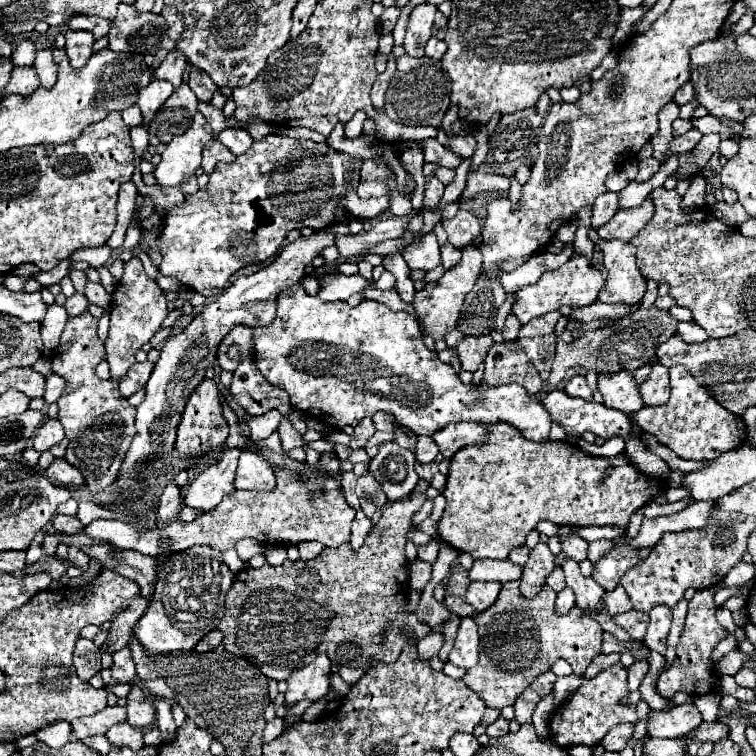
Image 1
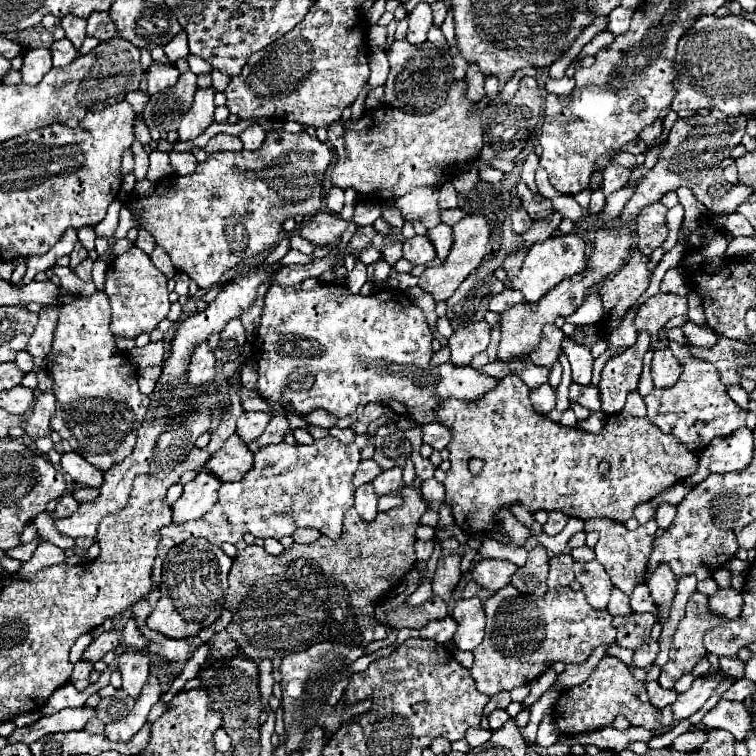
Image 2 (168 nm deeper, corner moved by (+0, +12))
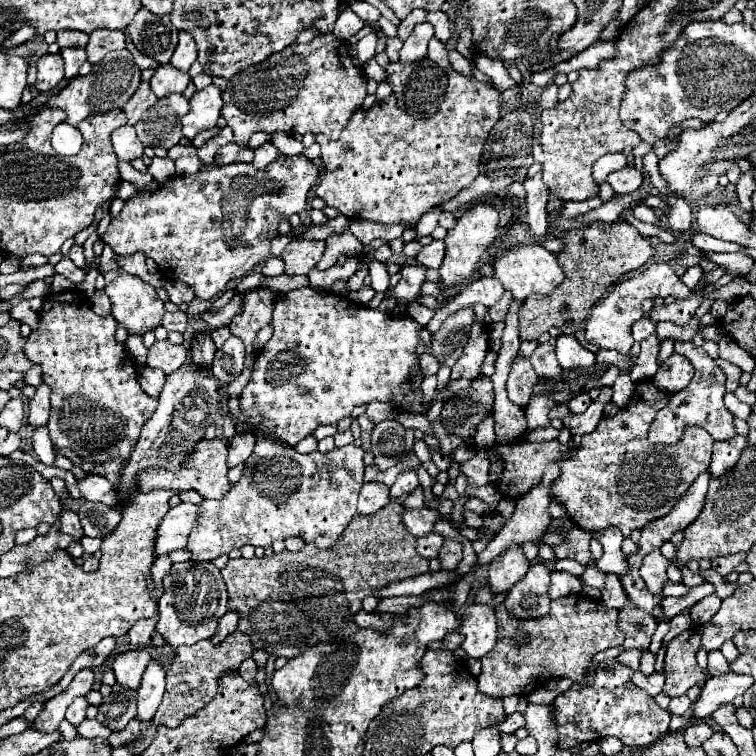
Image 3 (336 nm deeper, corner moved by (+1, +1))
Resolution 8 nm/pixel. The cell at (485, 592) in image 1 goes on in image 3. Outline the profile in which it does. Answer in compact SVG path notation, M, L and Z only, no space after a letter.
M512 545L490 563L490 571L488 571L490 587L494 589L494 593L504 593L514 583L518 583L528 569L530 569L530 561L524 557L522 545Z

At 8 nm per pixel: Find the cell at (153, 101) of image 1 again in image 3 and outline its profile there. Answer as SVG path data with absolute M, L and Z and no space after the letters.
M160 65L150 79L150 85L156 97L168 97L170 93L182 93L190 81L188 71L178 71L172 65Z

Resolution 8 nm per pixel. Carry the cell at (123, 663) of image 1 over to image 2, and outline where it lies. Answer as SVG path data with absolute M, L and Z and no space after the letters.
M131 618L127 620L127 624L125 624L125 628L123 628L123 644L125 644L129 650L137 650L137 652L141 652L141 650L147 646L145 636L141 636L141 632L137 630L137 626L135 626L135 622L133 622Z

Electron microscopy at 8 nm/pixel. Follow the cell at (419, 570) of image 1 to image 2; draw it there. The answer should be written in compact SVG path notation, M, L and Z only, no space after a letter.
M417 540L415 542L415 554L417 554L417 562L427 562L429 560L429 556L431 556L431 552L433 552L433 540L429 540L429 542L423 542L423 540Z

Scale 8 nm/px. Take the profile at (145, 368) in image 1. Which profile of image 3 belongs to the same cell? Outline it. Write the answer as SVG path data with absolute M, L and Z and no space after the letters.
M166 339L166 341L156 341L148 349L146 365L154 367L154 369L162 369L166 375L170 375L178 367L182 367L186 363L186 359L188 359L188 349L184 345L172 345Z

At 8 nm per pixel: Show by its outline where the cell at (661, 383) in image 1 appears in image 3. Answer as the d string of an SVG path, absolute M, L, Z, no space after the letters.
M672 353L658 369L658 373L652 377L652 381L656 383L656 387L662 387L664 391L676 393L684 387L688 387L688 383L694 377L694 367L692 363L678 353Z

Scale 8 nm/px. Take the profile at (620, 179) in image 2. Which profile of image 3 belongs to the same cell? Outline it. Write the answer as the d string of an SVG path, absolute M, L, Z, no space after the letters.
M632 163L626 165L624 169L614 171L614 173L608 175L608 183L616 191L616 195L626 195L626 193L636 191L642 185L642 179L644 179L642 171L638 171L636 167L632 167Z

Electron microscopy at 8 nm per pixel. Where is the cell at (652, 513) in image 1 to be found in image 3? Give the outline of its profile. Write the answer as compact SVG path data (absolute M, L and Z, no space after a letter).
M734 435L728 441L714 441L714 453L710 463L712 477L724 475L728 469L732 469L732 465L736 465L736 459L740 457L744 443L746 443L746 437L742 435Z

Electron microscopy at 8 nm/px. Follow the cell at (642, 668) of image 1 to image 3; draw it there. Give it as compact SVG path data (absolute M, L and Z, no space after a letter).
M644 651L642 659L640 659L640 671L644 675L652 675L654 673L654 661L656 661L656 655L650 651Z

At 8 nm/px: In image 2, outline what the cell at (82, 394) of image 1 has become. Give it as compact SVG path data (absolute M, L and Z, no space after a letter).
M95 292L93 296L85 298L73 298L61 308L59 322L53 334L53 350L47 356L47 372L55 380L53 394L57 398L57 416L51 420L51 428L71 444L73 452L83 456L95 468L107 472L113 464L119 464L131 454L137 440L137 428L145 420L151 398L139 392L137 372L133 370L129 360L115 348L115 340L109 332L111 312L105 292Z

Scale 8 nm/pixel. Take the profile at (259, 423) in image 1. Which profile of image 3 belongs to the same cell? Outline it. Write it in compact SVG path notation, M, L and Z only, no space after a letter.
M234 435L228 441L228 469L244 463L254 447L256 439L252 439L252 435Z

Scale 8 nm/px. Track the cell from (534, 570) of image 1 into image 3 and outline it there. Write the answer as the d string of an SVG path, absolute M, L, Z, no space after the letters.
M536 563L530 567L530 571L520 579L510 591L504 601L506 611L514 619L538 619L548 615L550 611L550 597L548 597L548 585L550 585L550 571Z

